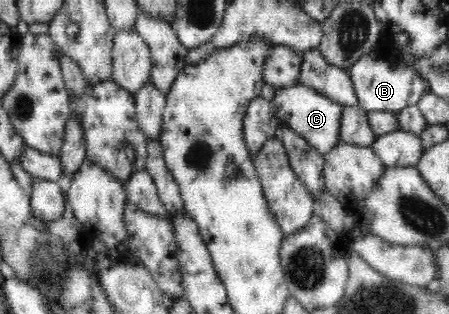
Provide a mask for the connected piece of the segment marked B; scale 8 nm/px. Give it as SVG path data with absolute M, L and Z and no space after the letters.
M371 52L361 60L355 62L349 69L349 76L358 106L365 112L398 112L407 107L416 105L423 94L431 93L427 80L419 76L419 72L412 71L411 67L399 59L377 52Z

